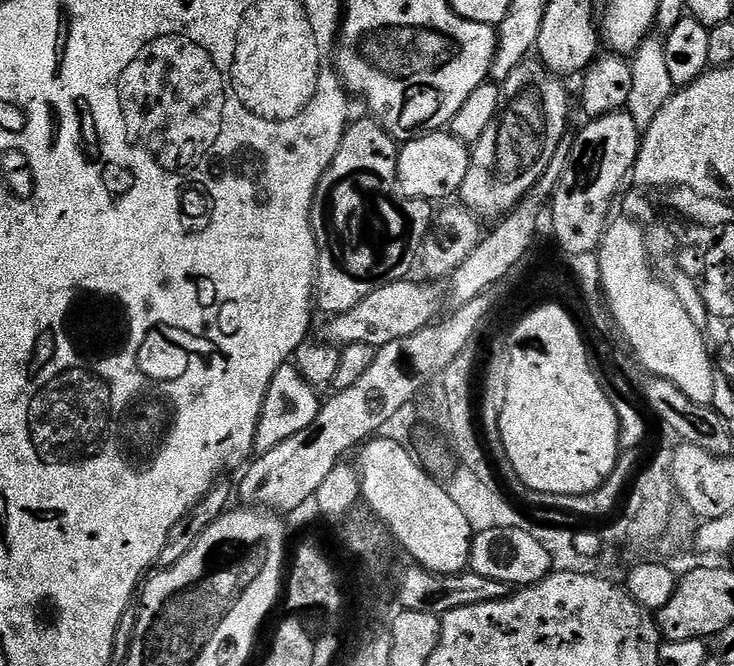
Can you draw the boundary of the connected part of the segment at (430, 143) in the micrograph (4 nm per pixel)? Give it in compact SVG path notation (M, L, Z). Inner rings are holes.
M448 130L425 132L409 139L405 144L408 145L405 148L403 145L399 149L396 158L396 182L399 195L409 196L412 200L437 202L436 200L444 200L447 196L455 197L459 193L462 182L466 182L466 170L470 159L469 145L461 142Z

